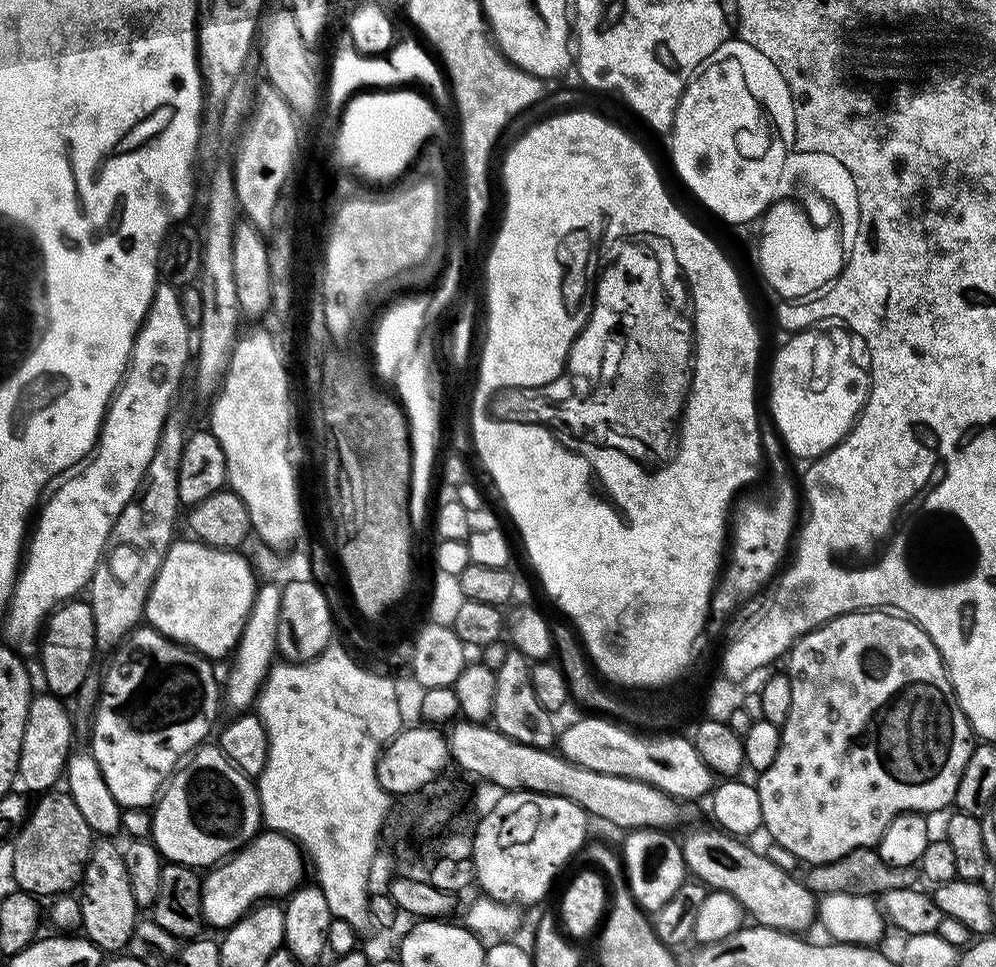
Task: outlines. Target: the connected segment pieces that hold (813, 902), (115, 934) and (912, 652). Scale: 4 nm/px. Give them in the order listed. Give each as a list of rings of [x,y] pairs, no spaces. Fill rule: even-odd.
[[[711,830],[701,836],[683,837],[684,867],[704,884],[733,896],[762,927],[786,933],[804,934],[818,916],[818,900],[804,884],[799,884],[784,868],[767,860],[760,852],[747,848],[743,839]]]
[[[100,838],[93,843],[92,857],[88,860],[88,867],[84,869],[82,881],[84,893],[79,893],[78,896],[79,927],[83,935],[101,950],[127,949],[132,939],[132,932],[138,923],[138,915],[136,916],[138,897],[132,888],[130,865],[122,848],[119,848],[116,842],[112,838]]]
[[[892,610],[847,612],[800,637],[787,653],[787,660],[786,675],[792,687],[790,714],[780,730],[778,758],[774,758],[773,765],[759,773],[755,781],[758,798],[762,802],[763,831],[772,835],[772,840],[778,847],[785,848],[790,855],[813,866],[829,864],[859,848],[876,848],[886,828],[902,813],[933,814],[932,812],[940,812],[947,804],[951,805],[955,801],[962,770],[966,770],[966,762],[970,762],[974,733],[958,702],[938,646],[934,646],[926,630],[922,630],[907,616]]]

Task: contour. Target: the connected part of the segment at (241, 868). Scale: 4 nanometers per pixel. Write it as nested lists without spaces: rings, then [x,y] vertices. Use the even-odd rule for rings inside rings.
[[[261,831],[247,848],[213,867],[203,877],[199,907],[204,908],[205,918],[214,927],[227,930],[261,902],[269,898],[280,898],[276,896],[291,896],[305,883],[304,864],[306,868],[305,853],[296,841],[280,832]]]

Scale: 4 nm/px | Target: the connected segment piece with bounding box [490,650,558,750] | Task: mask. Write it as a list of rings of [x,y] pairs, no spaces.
[[[510,650],[504,664],[496,672],[497,692],[491,703],[491,723],[511,740],[531,748],[551,749],[558,740],[558,728],[552,725],[553,713],[547,712],[538,702],[538,694],[532,685],[532,670],[528,657],[521,652]]]

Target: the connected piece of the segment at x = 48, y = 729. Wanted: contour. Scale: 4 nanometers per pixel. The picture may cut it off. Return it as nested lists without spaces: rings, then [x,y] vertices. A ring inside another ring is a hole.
[[[51,694],[33,695],[26,734],[22,740],[22,754],[18,762],[18,780],[35,794],[44,794],[61,783],[68,767],[68,758],[73,751],[72,716],[63,699]]]

